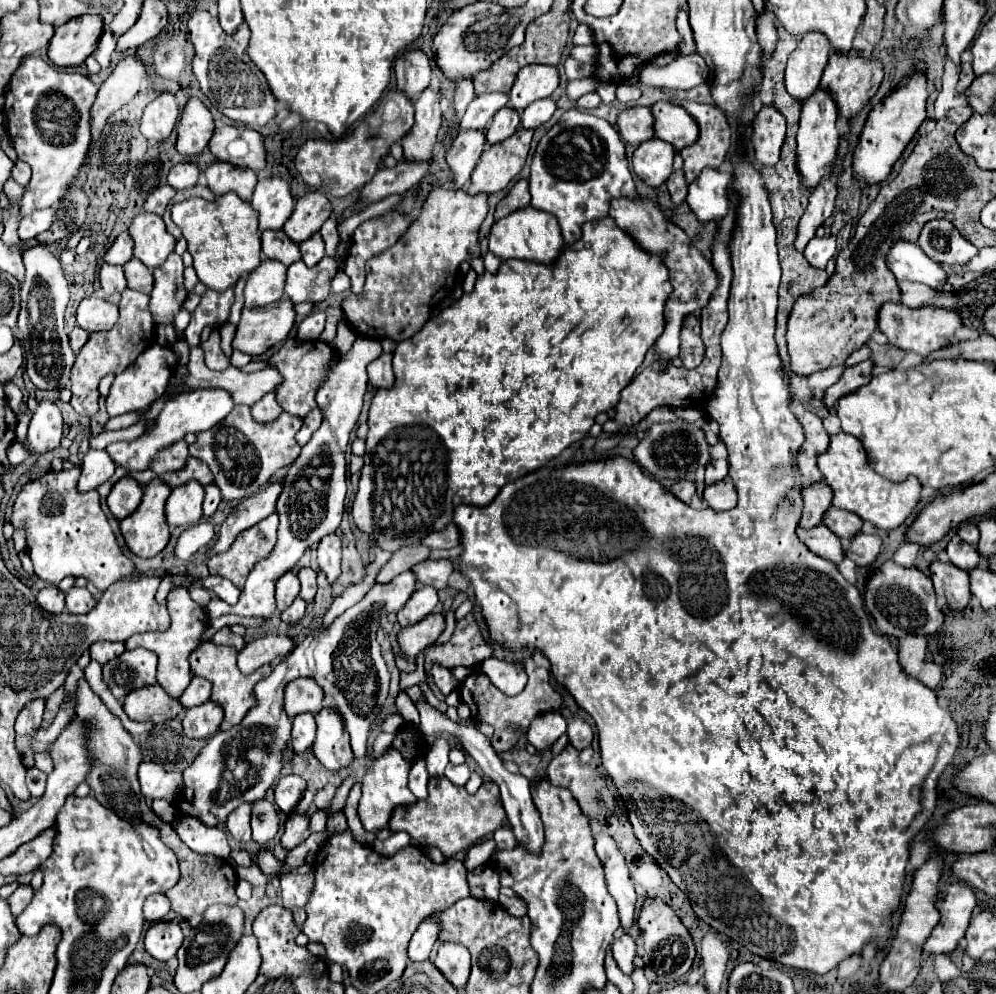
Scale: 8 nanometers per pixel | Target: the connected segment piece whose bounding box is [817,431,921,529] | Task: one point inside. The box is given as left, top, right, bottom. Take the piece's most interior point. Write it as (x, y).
(856, 487)

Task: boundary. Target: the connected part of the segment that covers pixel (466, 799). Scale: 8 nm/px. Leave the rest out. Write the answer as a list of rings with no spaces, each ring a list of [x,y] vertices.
[[[431,777],[427,783],[427,799],[419,799],[413,805],[401,805],[393,811],[389,819],[389,829],[393,833],[407,831],[423,847],[439,847],[445,857],[471,847],[475,841],[493,835],[505,819],[505,811],[499,803],[499,789],[491,781],[481,785],[475,795],[469,795],[465,787],[449,783],[447,777]]]

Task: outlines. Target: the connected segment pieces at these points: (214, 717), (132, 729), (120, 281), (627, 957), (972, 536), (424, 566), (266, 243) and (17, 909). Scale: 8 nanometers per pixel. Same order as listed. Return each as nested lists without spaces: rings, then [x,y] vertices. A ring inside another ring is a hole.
[[[207,701],[199,707],[187,709],[183,717],[183,729],[185,735],[191,739],[207,739],[219,731],[219,725],[223,721],[223,709],[215,701]]]
[[[119,713],[121,715],[121,723],[123,723],[123,727],[133,735],[133,737],[139,737],[141,733],[147,733],[147,731],[151,731],[153,729],[153,723],[139,723],[139,721],[131,721],[125,713]]]
[[[103,263],[101,271],[99,271],[99,283],[101,283],[103,293],[113,295],[115,291],[123,291],[127,287],[125,275],[123,275],[123,267],[121,265]]]
[[[619,933],[615,937],[615,941],[611,943],[611,951],[613,951],[613,959],[617,961],[617,967],[625,975],[631,975],[631,971],[633,971],[633,959],[637,955],[633,939],[627,933]]]
[[[967,521],[967,523],[959,525],[959,527],[957,527],[957,535],[959,535],[965,543],[969,543],[969,545],[977,545],[979,535],[977,535],[977,525],[975,525],[973,521]]]
[[[425,559],[417,565],[413,565],[411,571],[419,585],[431,585],[435,589],[443,589],[447,585],[449,575],[453,573],[453,565],[449,559],[439,559],[439,561]]]
[[[267,229],[267,231],[263,231],[261,241],[263,241],[263,253],[269,259],[277,259],[285,265],[291,265],[301,259],[299,245],[295,241],[291,241],[283,231]]]
[[[21,885],[7,901],[11,903],[9,907],[11,907],[11,913],[17,917],[27,905],[29,905],[29,901],[31,901],[31,897],[33,897],[33,887],[31,885]]]

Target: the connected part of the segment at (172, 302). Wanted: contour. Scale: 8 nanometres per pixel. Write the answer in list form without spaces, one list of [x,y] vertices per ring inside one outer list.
[[[171,253],[163,265],[153,269],[153,275],[155,285],[149,303],[153,319],[155,323],[173,323],[173,315],[181,309],[181,303],[187,297],[183,287],[183,259],[177,253]]]

